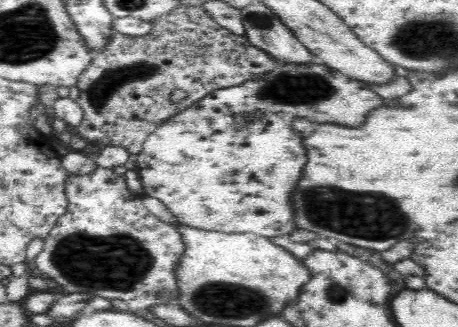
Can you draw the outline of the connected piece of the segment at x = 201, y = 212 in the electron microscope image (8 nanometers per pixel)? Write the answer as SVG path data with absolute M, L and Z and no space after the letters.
M279 63L272 72L240 86L207 94L182 114L156 126L137 154L134 167L143 186L143 195L161 200L178 222L189 227L226 234L254 233L268 238L291 234L297 226L296 210L290 206L290 192L306 164L302 138L292 130L292 122L302 116L310 122L360 126L370 110L384 106L384 100L370 89L368 83L350 78L328 65L283 64Z

